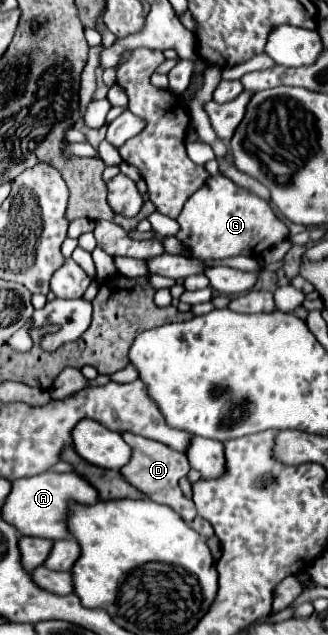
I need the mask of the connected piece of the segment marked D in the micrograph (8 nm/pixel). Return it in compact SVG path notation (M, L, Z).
M123 433L121 437L131 447L131 459L129 459L129 463L125 467L121 467L121 475L125 475L125 481L131 483L133 487L137 487L147 499L173 507L173 511L177 511L183 517L185 523L191 523L197 517L195 503L189 501L179 489L179 479L185 477L189 473L189 469L191 469L187 457L183 453L159 443L159 441L153 441L153 439L141 437L141 435Z

